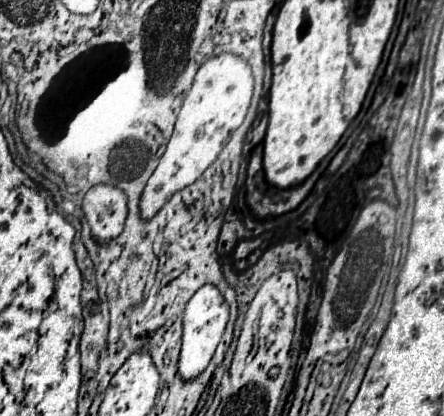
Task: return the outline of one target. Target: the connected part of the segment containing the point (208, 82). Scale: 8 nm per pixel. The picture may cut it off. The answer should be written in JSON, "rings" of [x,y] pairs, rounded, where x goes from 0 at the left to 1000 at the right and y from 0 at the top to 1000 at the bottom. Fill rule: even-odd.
{"rings":[[[495,130],[459,149],[437,188],[432,212],[423,216],[410,264],[396,284],[392,317],[374,346],[374,361],[333,428],[320,471],[315,471],[315,519],[338,529],[392,462],[423,452],[441,438],[468,399],[482,394],[500,356],[514,346],[523,313],[532,313],[563,255],[572,212],[572,188],[563,159],[532,130]]]}

